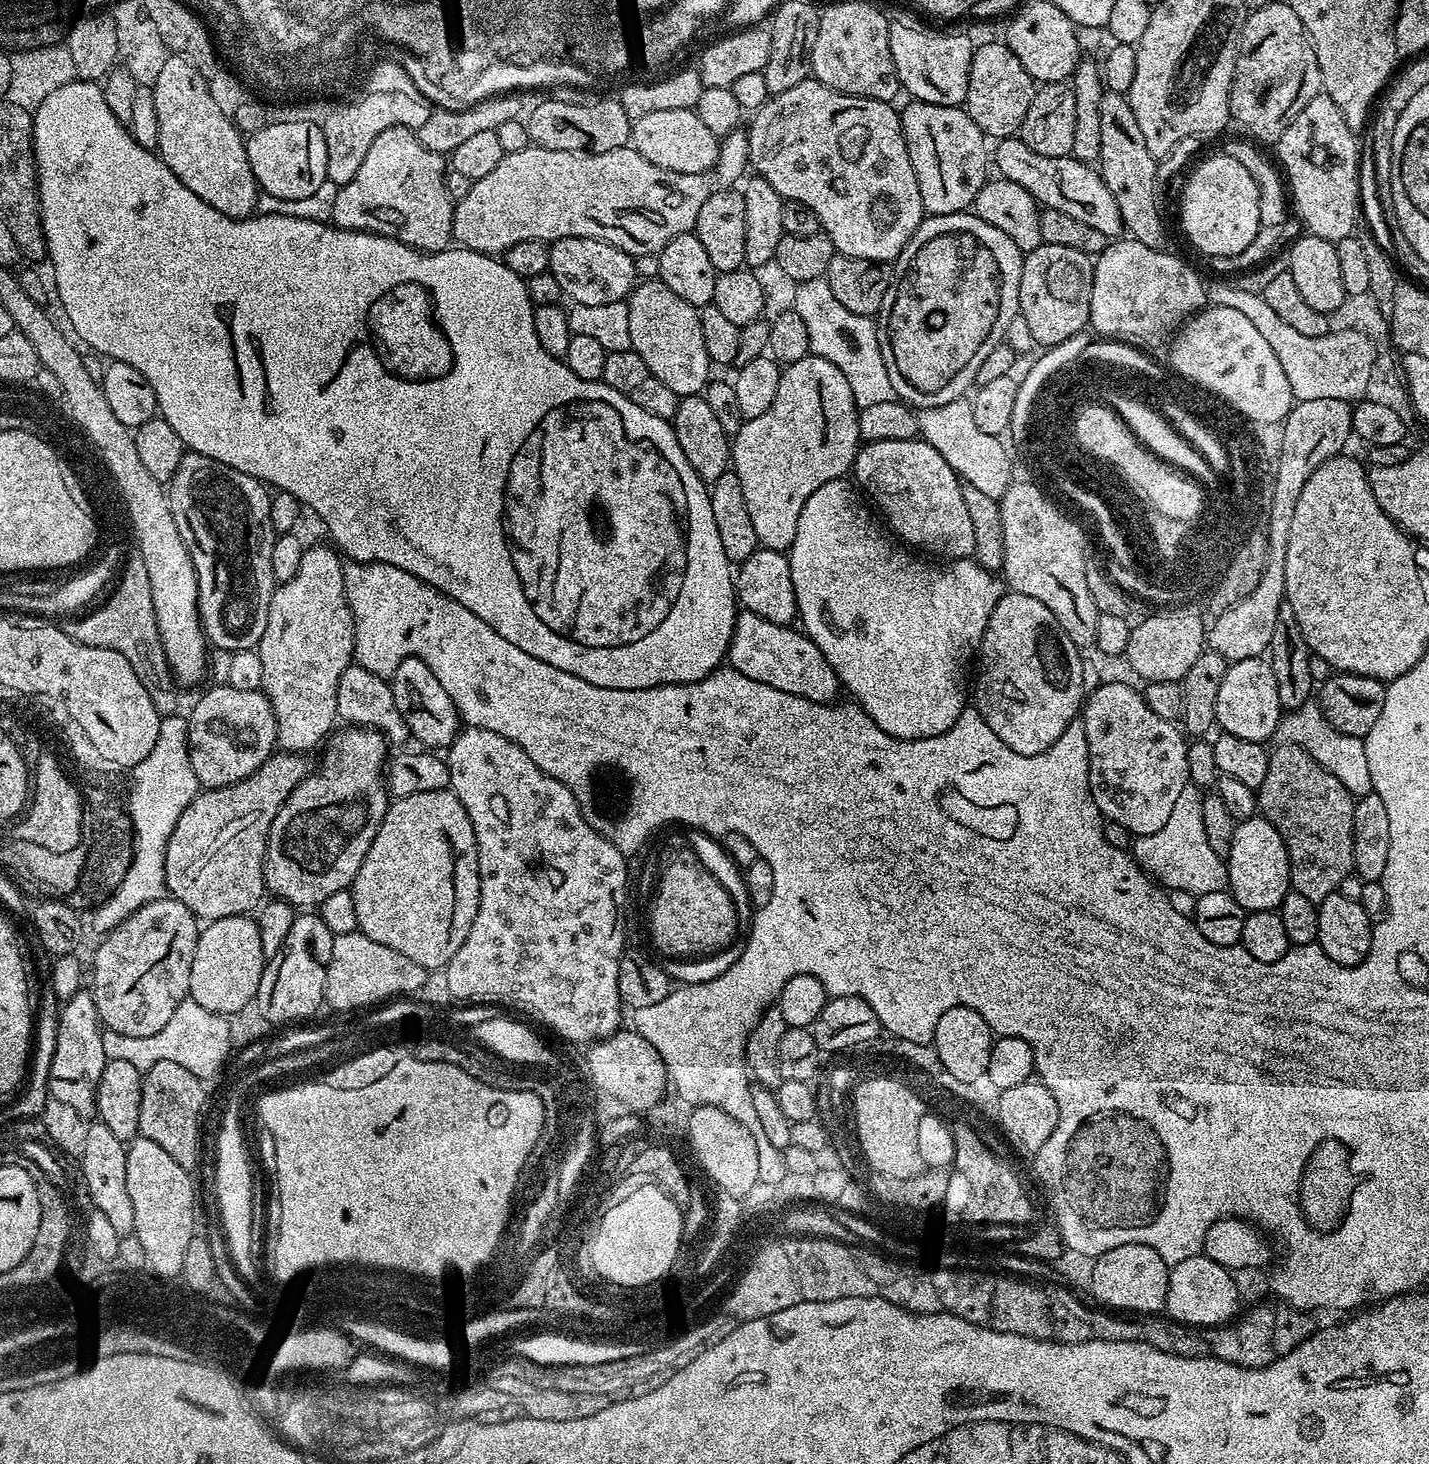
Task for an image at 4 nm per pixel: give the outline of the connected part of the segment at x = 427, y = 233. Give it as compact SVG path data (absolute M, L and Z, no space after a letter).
M394 126L390 130L382 130L382 134L378 134L378 138L374 138L370 150L366 150L366 158L362 158L362 166L358 166L358 174L354 174L354 178L350 182L339 185L337 190L337 198L334 203L331 223L337 228L349 228L355 232L377 232L380 236L389 236L398 242L402 242L411 248L417 248L419 252L443 252L445 248L453 243L452 238L452 209L454 201L452 195L448 192L446 186L446 160L443 155L434 150L426 150L426 146L422 146L419 135L411 128L403 128L402 126Z

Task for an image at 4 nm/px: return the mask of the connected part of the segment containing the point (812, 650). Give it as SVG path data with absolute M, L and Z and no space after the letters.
M737 611L727 663L738 670L738 674L746 674L746 678L754 678L754 682L774 686L774 690L786 690L786 694L806 698L815 704L833 703L839 697L836 695L842 692L834 666L826 662L822 650L814 646L809 636L794 629L786 624L766 622L766 618L758 618L758 614L753 612Z

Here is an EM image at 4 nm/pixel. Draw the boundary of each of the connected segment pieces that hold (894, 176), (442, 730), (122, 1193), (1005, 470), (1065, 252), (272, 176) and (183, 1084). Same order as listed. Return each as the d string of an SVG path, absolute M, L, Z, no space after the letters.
M809 78L791 90L775 93L756 109L751 117L752 125L747 125L751 171L770 182L784 201L806 202L818 214L821 229L839 255L895 261L926 218L918 178L902 134L900 112L892 107L887 100L847 96L820 80Z
M416 656L403 659L398 669L389 679L391 694L394 695L395 708L402 714L409 735L430 750L444 750L452 744L462 721L450 694L442 687L442 682L434 677L430 666Z
M92 1122L87 1125L86 1140L82 1142L82 1146L78 1150L78 1156L80 1156L80 1172L84 1175L84 1184L88 1187L88 1196L92 1199L90 1202L92 1208L97 1208L102 1213L106 1214L107 1220L114 1226L114 1230L121 1234L128 1234L132 1232L134 1226L134 1205L130 1203L130 1194L126 1190L126 1154L128 1153L125 1141L119 1140L112 1131L109 1130L104 1124L99 1122Z
M961 398L954 402L946 402L946 406L925 408L919 413L919 418L920 436L934 450L938 450L960 480L970 482L975 489L982 490L999 501L1014 480L1012 460L1000 441L1003 439L978 426L971 399Z
M1043 242L1025 255L1019 314L1026 318L1037 345L1044 344L1045 349L1052 349L1089 327L1090 294L1094 290L1093 263L1093 257L1082 250Z
M280 120L268 123L262 130L251 133L247 137L250 170L254 170L257 185L263 191L274 194L277 202L309 198L318 186L328 178L326 174L326 138L323 127L319 123L311 124L308 120Z
M154 1062L154 1066L146 1069L142 1076L142 1102L138 1110L139 1135L150 1142L158 1142L178 1166L189 1170L195 1169L196 1159L200 1156L200 1123L204 1120L204 1103L208 1096L204 1093L205 1081L199 1076L190 1074L186 1066L178 1066L178 1062Z

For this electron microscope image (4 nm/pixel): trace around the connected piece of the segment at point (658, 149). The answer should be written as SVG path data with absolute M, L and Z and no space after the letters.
M669 106L654 110L654 114L642 114L632 120L631 147L636 149L642 158L674 170L678 174L702 174L716 165L720 153L720 140L710 130L706 130L702 118L696 111L683 106Z

